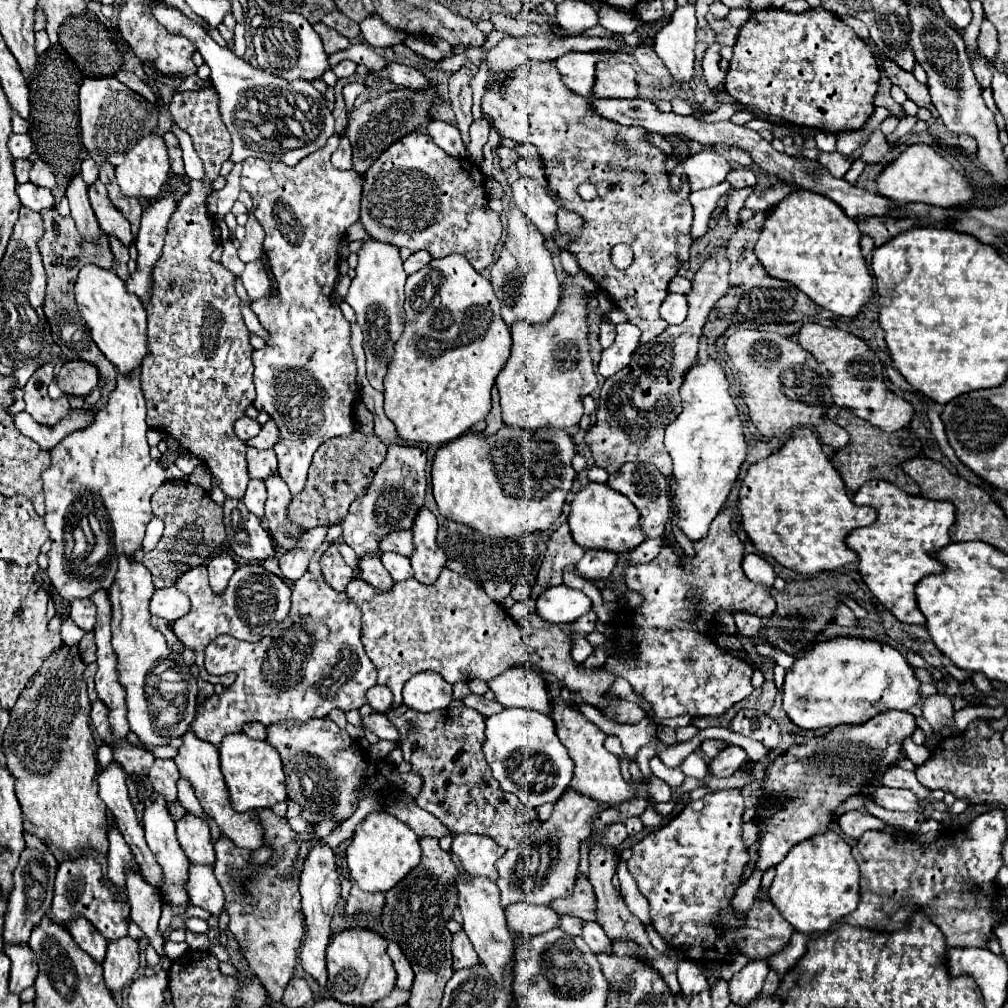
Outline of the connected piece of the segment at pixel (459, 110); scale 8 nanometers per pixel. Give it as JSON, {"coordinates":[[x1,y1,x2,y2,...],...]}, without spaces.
{"coordinates":[[464,67,460,71,456,71,450,79,448,79,448,87,450,87,450,105,452,105,452,111,456,115,456,121,458,121,458,129,464,145,470,143,469,129,472,125,472,91,470,91,470,77,476,73,478,69,476,67]]}

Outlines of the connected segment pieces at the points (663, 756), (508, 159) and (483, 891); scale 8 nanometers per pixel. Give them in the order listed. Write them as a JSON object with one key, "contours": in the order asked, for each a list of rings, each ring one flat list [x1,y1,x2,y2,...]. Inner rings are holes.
{"contours":[[[698,733,698,735,692,737,690,741,678,743,678,749,670,749,670,751,658,753,658,757,660,757,662,763,664,763,666,767,678,767,692,751,696,751,696,747,700,747,702,741,704,741,704,737]],[[501,146,497,149,496,152,501,160,500,166,504,170,508,168,512,162,514,162,514,160,518,160,518,156,516,155,515,151,508,147]],[[460,871,454,877,456,889,458,889,458,907,464,917,462,929,470,937,480,961,488,967,490,975,500,983,502,971,506,969,508,963,512,963,512,953,514,953,514,941,506,925,504,909,500,905,500,889,486,877,480,875,468,875,466,871]]]}

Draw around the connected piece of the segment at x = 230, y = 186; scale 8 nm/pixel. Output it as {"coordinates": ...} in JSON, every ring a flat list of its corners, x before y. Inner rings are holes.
{"coordinates":[[236,163,227,176,226,184,219,191,210,191,206,199,206,209,214,219,224,219,224,215,232,209,234,201,238,199,240,193,240,175,242,163]]}

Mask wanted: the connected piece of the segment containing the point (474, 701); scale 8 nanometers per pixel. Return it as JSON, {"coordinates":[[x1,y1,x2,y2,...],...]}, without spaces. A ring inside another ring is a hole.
{"coordinates":[[468,695,468,697,464,699,464,705,476,709,476,711,482,713,484,717,490,717,490,715,494,715,494,713,500,713,500,709,504,709,504,705,500,705,498,701,488,701,488,699,480,697,480,695]]}

